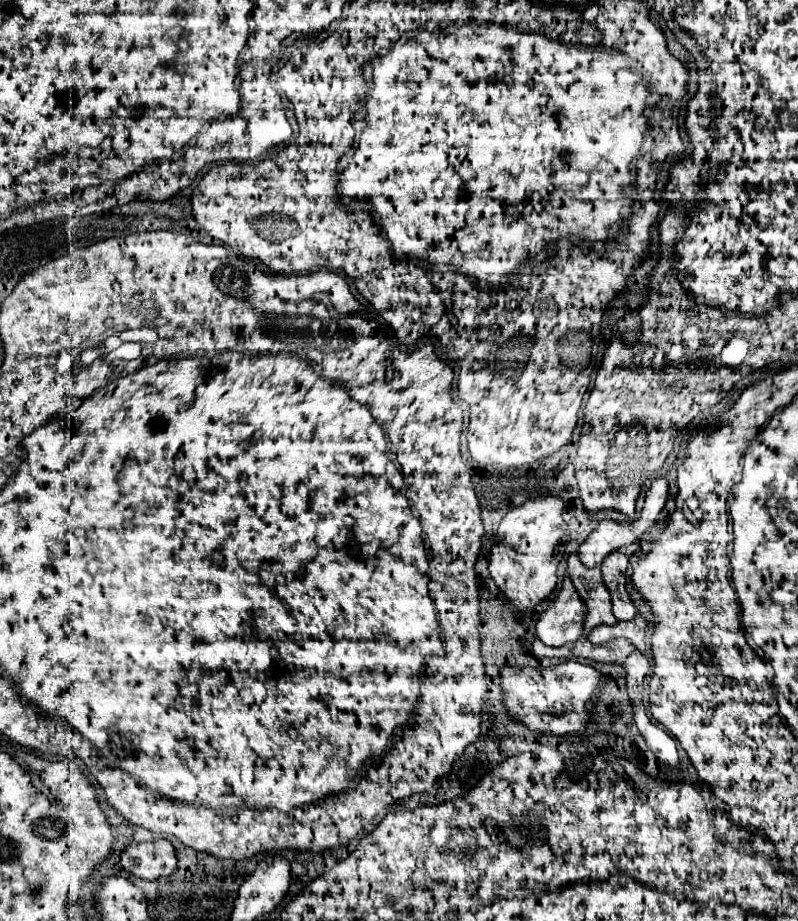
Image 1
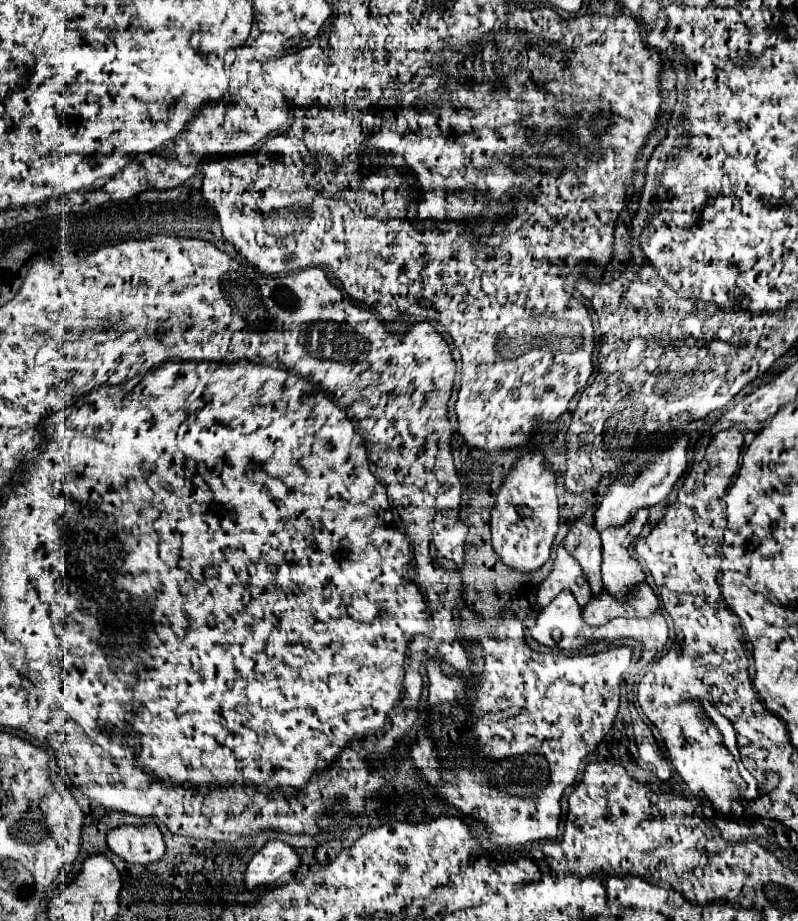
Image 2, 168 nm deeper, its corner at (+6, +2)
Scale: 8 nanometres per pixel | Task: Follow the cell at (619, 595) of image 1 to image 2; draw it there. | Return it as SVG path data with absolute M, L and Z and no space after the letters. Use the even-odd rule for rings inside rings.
M647 510L631 514L629 522L621 528L607 528L601 532L603 542L603 566L601 578L605 588L620 602L626 601L627 594L645 580L645 574L637 560L631 558L629 548L635 536L647 522Z

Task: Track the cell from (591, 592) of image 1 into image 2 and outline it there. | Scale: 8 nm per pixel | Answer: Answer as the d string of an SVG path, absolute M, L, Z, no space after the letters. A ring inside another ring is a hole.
M589 508L583 516L579 516L573 522L573 526L569 528L567 538L563 540L563 546L581 564L581 570L585 574L585 580L589 580L593 596L599 596L603 592L601 540L599 540L597 530L593 528L593 512L595 512L595 508Z

